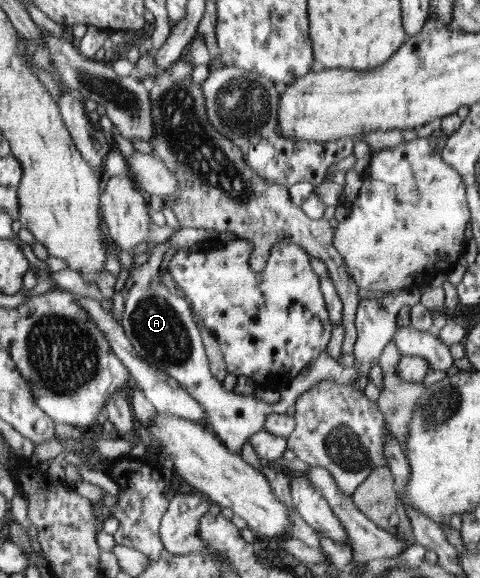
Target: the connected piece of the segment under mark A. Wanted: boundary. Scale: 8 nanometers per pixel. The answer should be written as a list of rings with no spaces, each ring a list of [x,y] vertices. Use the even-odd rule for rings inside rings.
[[[183,227],[175,231],[164,243],[155,245],[148,262],[142,266],[130,269],[131,279],[128,295],[125,298],[124,312],[121,326],[126,337],[131,341],[135,352],[153,365],[155,368],[173,376],[181,387],[185,387],[206,411],[205,423],[220,437],[224,444],[236,454],[241,455],[243,444],[252,434],[263,430],[265,420],[273,414],[286,414],[290,406],[295,405],[297,396],[309,388],[319,384],[321,380],[334,380],[339,384],[353,384],[357,379],[359,364],[343,366],[333,359],[327,352],[321,352],[309,367],[305,367],[288,389],[280,392],[280,400],[276,404],[266,404],[259,400],[256,391],[248,395],[225,390],[222,382],[209,371],[209,359],[205,354],[205,347],[201,339],[201,332],[197,329],[187,299],[171,292],[159,281],[159,268],[169,248],[186,250],[194,243],[201,243],[207,238],[222,238],[217,230],[205,228]]]

